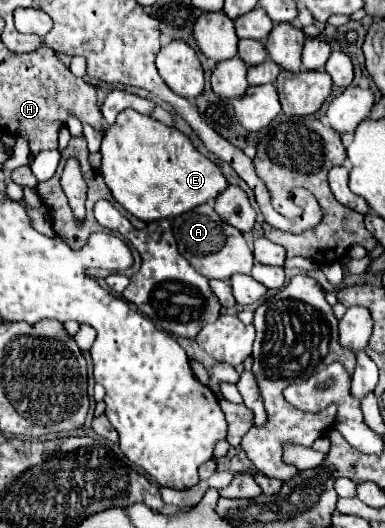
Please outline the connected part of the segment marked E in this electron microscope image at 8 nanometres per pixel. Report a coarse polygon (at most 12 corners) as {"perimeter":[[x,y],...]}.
{"perimeter":[[134,109],[102,139],[114,199],[146,223],[226,189],[190,139]]}

